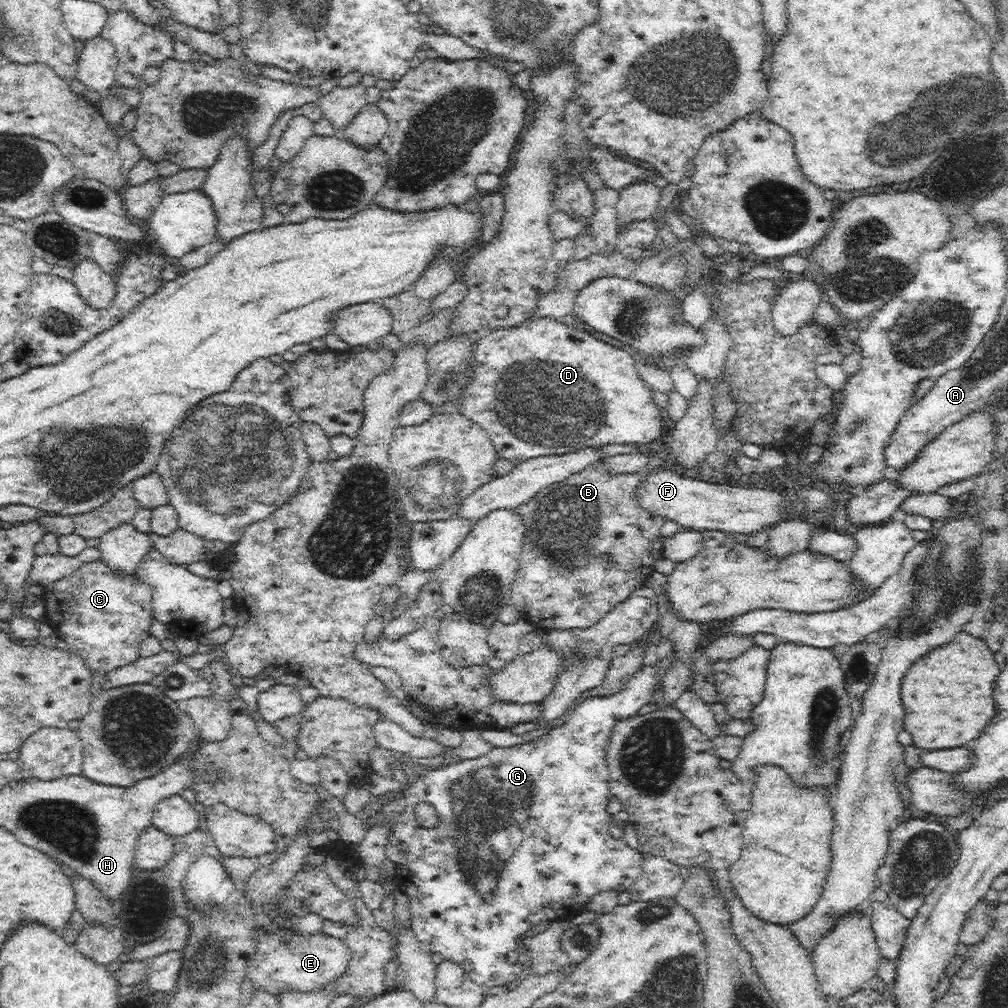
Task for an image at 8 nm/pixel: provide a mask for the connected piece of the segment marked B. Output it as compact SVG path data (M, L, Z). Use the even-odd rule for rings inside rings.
M647 450L646 455L648 462L636 472L615 472L615 469L611 468L610 460L602 455L585 465L580 472L572 473L566 480L540 489L528 502L517 506L527 524L527 536L518 558L519 570L512 585L510 603L520 611L521 618L535 630L548 632L587 629L596 624L616 604L626 600L629 592L655 571L654 564L663 557L665 544L660 528L668 518L652 512L643 504L639 488L654 471L675 465L671 456L666 459L662 454ZM603 555L611 556L613 564L603 561ZM580 592L591 594L589 601L578 600L582 598Z

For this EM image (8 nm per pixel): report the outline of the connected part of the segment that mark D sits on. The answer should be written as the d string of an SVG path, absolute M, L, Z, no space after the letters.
M534 315L532 319L520 324L520 328L496 329L473 338L470 352L464 358L464 364L460 364L461 368L464 369L464 374L469 375L465 378L465 382L459 384L457 396L452 398L451 403L453 410L476 423L476 426L480 427L480 430L488 435L488 440L492 443L492 447L496 449L496 454L504 458L510 458L518 463L528 459L539 459L541 456L573 453L590 447L596 449L605 444L631 443L637 446L647 445L648 442L652 442L652 440L661 436L660 407L651 399L652 392L650 392L646 382L641 379L638 371L634 370L635 365L636 362L624 349L613 347L597 339L589 331L577 330L573 327L573 324L566 325L548 316Z

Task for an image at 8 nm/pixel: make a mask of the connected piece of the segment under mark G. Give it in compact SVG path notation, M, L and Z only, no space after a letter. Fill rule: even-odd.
M673 644L672 654L668 658L658 659L654 666L642 664L611 695L606 694L601 697L584 699L584 702L578 703L574 709L570 720L564 722L562 726L553 727L551 732L546 734L546 736L540 736L530 744L492 750L492 753L486 754L483 758L464 759L458 764L450 764L427 770L417 778L416 782L412 782L408 786L408 789L395 794L396 798L392 798L390 802L386 802L374 816L366 816L366 818L361 819L367 831L376 827L386 831L384 856L386 861L393 862L396 865L394 882L398 884L400 890L403 890L408 895L410 903L410 927L418 937L422 948L430 951L431 954L439 952L446 960L455 960L460 964L464 964L466 972L470 974L473 981L482 987L500 985L502 982L508 980L518 983L525 974L524 970L530 964L529 954L523 950L523 945L518 944L526 932L530 932L534 926L542 924L544 920L552 920L554 918L572 919L584 910L584 906L588 900L595 894L603 893L604 891L614 891L616 894L624 891L628 892L629 888L643 872L643 858L640 855L640 849L632 849L622 838L616 839L608 833L608 829L616 820L606 811L611 795L609 792L609 770L605 766L605 745L608 743L609 732L612 729L614 720L617 717L632 716L642 706L650 704L650 699L654 696L654 692L662 686L662 680L664 680L666 672L678 660L683 662L683 655L675 647L675 644ZM419 803L430 804L438 811L440 822L432 830L423 830L418 827L414 808Z

